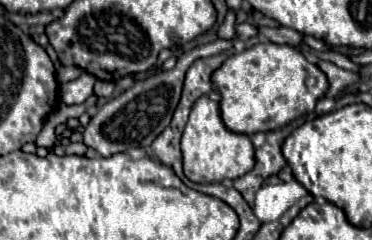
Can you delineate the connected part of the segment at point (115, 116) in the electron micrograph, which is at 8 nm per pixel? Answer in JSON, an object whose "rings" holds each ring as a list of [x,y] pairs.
{"rings":[[[220,38],[210,44],[192,48],[190,52],[184,52],[178,58],[178,62],[172,70],[166,70],[148,80],[136,82],[132,88],[128,88],[120,96],[108,100],[102,108],[98,108],[98,112],[88,122],[88,126],[84,130],[84,144],[94,148],[104,158],[118,154],[118,152],[128,152],[130,148],[148,148],[172,120],[174,108],[178,106],[178,100],[180,100],[182,82],[184,82],[184,74],[186,74],[188,66],[202,56],[214,56],[214,54],[230,50],[232,46],[234,46],[232,40]]]}

